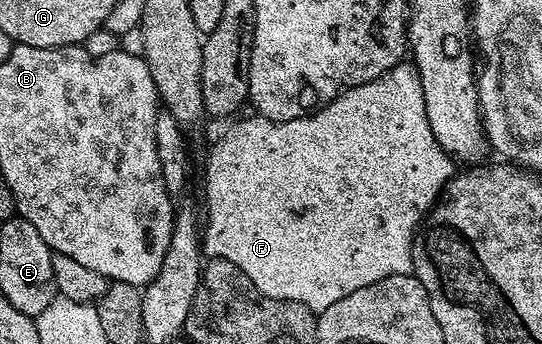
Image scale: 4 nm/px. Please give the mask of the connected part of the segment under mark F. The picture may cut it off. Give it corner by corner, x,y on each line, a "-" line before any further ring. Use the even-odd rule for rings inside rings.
413,64
397,65
368,83
353,85
339,93
329,105
323,105
307,117
270,121
261,115
253,116
243,121
235,120
235,125
211,147
210,158
206,161
206,201
210,204
206,219
204,215
204,253
207,258
228,259
228,263
236,263
236,267
240,267
240,271
244,271
244,275
248,275
264,295
281,301
304,303
304,307
315,311
332,307
332,303
344,299
344,295
380,283
380,279
388,279
388,275
415,272
416,262
412,259
412,251
416,248
414,232
417,229
419,232
424,218
441,198
450,178
455,176
456,168
450,154
442,150
434,138
426,114
424,87
420,87
420,75

